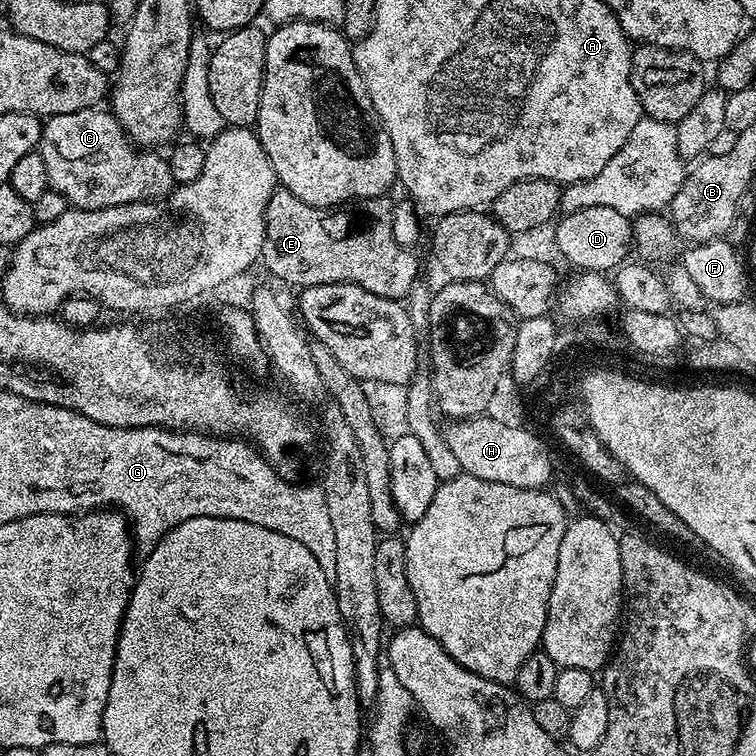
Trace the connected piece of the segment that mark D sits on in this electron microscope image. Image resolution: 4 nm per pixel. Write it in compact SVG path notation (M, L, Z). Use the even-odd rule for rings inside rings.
M586 206L586 210L561 215L555 228L557 250L580 272L611 273L629 259L634 248L632 220L618 210L610 210L610 206Z

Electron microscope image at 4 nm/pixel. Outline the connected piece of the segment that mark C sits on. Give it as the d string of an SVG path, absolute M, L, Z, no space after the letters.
M99 107L87 108L43 121L38 151L46 162L49 189L66 197L71 207L86 210L132 204L135 200L156 202L171 196L174 181L167 159L159 156L159 151L141 150L129 140L111 111L100 111Z

